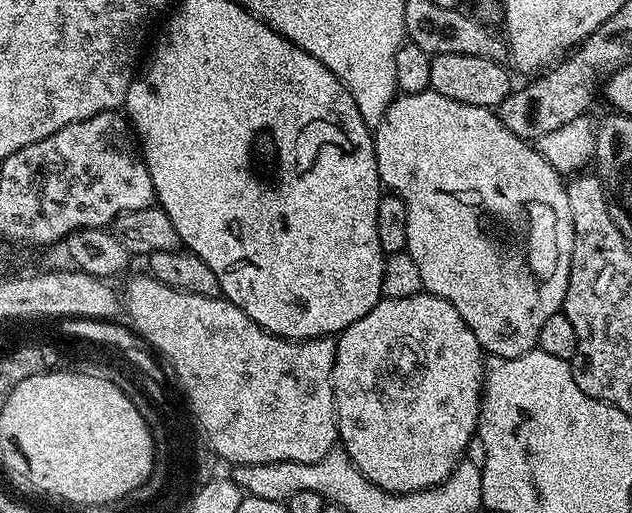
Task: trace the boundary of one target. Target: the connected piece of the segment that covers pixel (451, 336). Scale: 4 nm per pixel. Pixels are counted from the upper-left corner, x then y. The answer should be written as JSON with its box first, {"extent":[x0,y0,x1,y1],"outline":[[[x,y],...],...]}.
{"extent":[332,290,486,492],"outline":[[[425,290],[416,293],[412,298],[383,298],[364,318],[352,322],[342,332],[337,333],[336,358],[332,370],[332,382],[334,383],[334,415],[338,417],[338,440],[340,447],[352,458],[352,462],[368,478],[368,482],[376,482],[389,492],[419,492],[425,488],[434,488],[443,484],[452,474],[452,470],[467,455],[466,447],[470,440],[475,439],[478,431],[478,411],[482,408],[482,382],[486,379],[486,366],[484,363],[484,350],[472,334],[468,322],[460,318],[456,306],[444,298],[434,296]]]}

